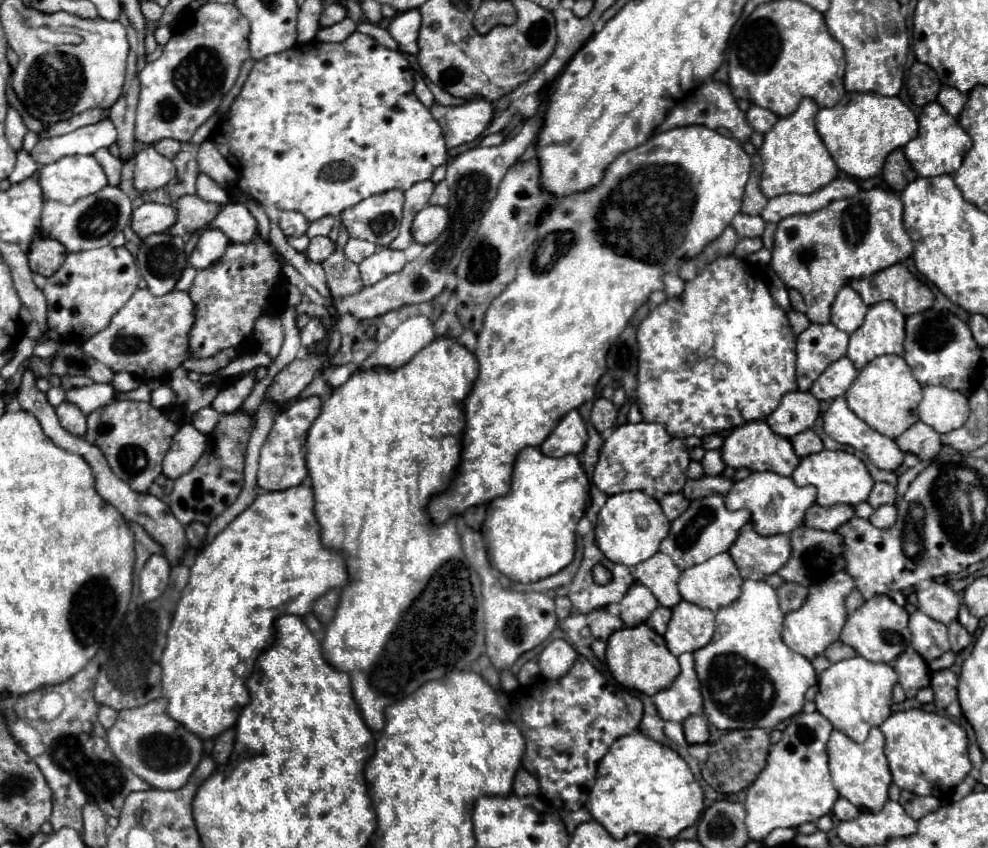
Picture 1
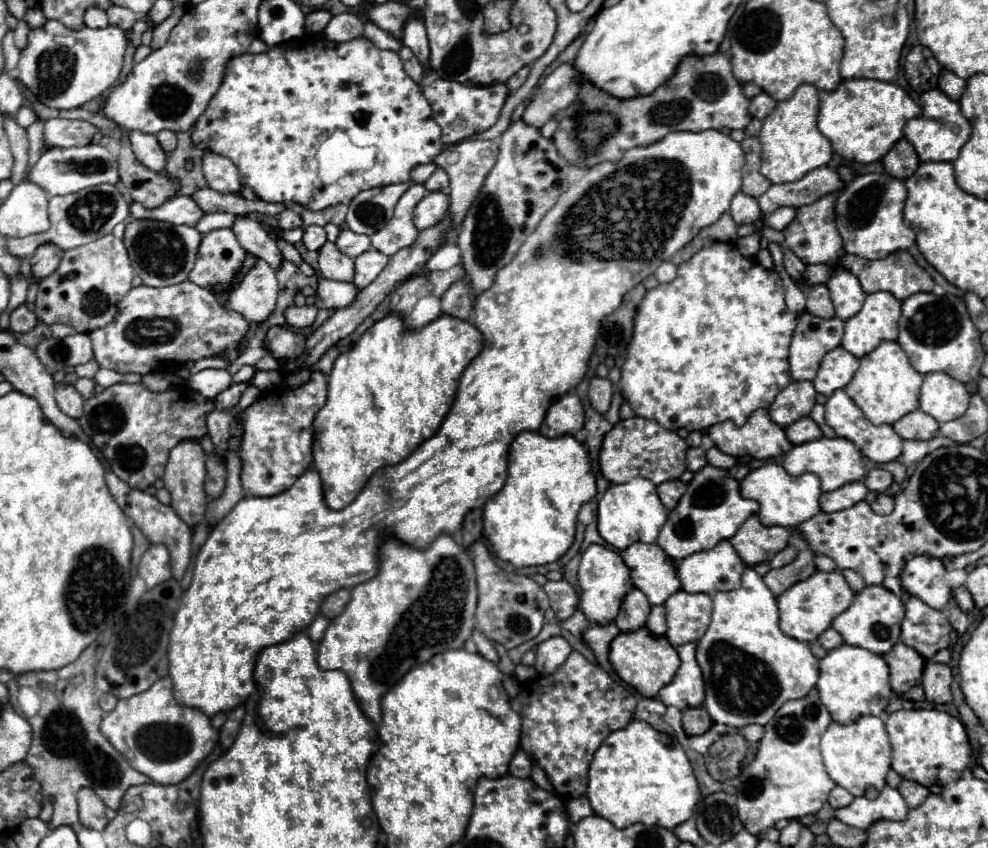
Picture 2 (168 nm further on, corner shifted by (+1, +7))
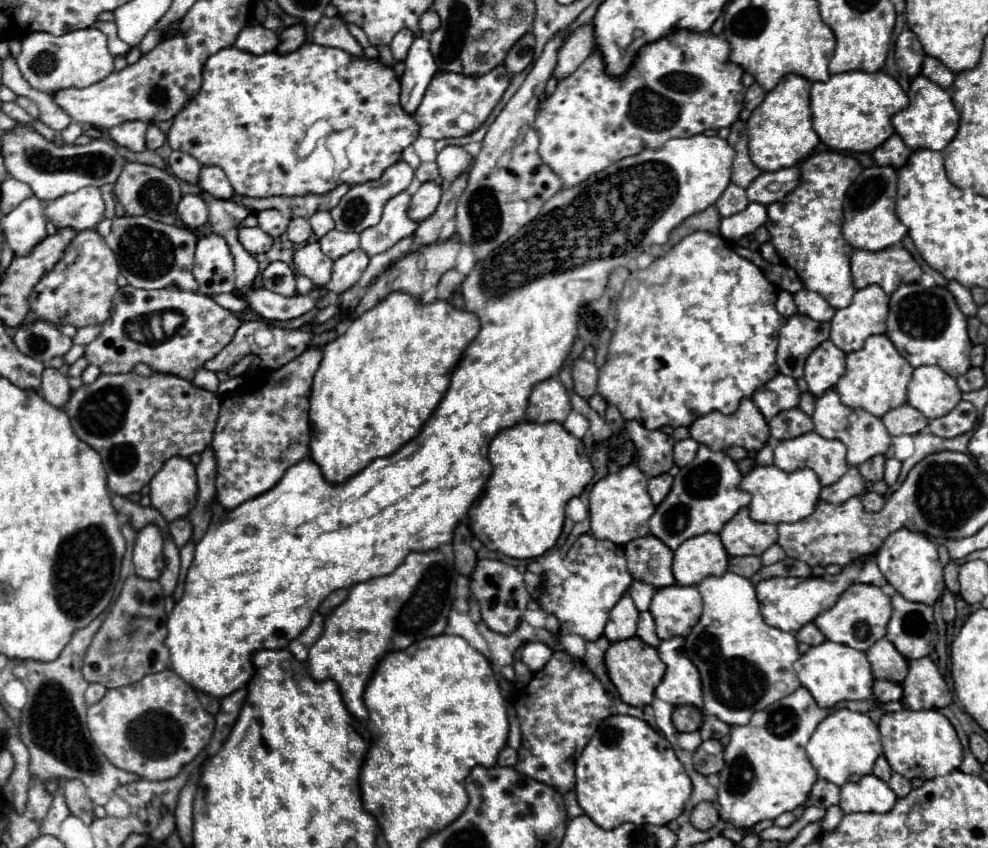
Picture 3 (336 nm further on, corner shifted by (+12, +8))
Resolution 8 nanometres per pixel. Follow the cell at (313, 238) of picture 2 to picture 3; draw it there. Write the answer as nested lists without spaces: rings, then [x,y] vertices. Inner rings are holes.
[[[292,218],[290,224],[288,224],[286,234],[288,234],[290,242],[294,242],[294,244],[300,246],[300,244],[308,242],[308,238],[312,234],[312,228],[310,228],[310,224],[308,224],[306,218]]]

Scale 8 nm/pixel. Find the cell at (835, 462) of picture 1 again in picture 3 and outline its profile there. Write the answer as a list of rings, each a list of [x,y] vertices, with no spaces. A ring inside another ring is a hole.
[[[816,432],[782,440],[774,450],[774,464],[784,472],[812,468],[822,486],[834,484],[848,470],[846,446],[840,440],[828,440]]]

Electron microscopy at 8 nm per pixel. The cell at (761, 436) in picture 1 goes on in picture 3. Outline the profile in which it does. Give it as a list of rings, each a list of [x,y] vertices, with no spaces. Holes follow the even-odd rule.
[[[744,398],[734,414],[710,412],[696,418],[690,424],[690,436],[712,450],[728,450],[730,446],[742,446],[746,450],[760,450],[770,438],[770,430],[764,416],[760,416],[760,410],[756,408],[756,404],[752,404],[752,398]]]

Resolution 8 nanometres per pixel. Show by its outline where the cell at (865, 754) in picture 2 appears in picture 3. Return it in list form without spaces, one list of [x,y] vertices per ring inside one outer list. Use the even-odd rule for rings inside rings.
[[[840,708],[832,714],[828,714],[818,728],[814,730],[806,754],[816,768],[818,776],[824,780],[832,780],[836,786],[844,786],[850,778],[850,774],[872,774],[876,758],[882,754],[882,744],[880,744],[880,732],[878,726],[870,720],[870,716],[852,712],[848,708]]]

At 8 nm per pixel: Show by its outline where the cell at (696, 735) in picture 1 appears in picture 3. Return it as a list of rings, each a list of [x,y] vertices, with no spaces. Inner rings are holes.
[[[676,706],[672,714],[672,722],[678,732],[694,732],[702,726],[704,714],[696,706]]]

